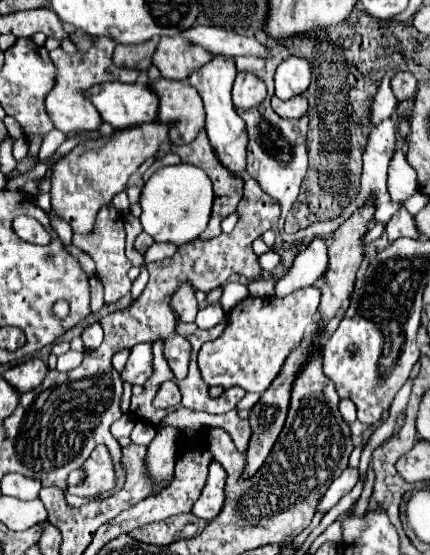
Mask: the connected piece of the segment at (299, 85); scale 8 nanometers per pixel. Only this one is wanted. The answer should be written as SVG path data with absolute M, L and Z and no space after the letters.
M291 56L281 62L275 72L275 96L289 100L291 96L303 94L311 82L311 68L307 60Z

